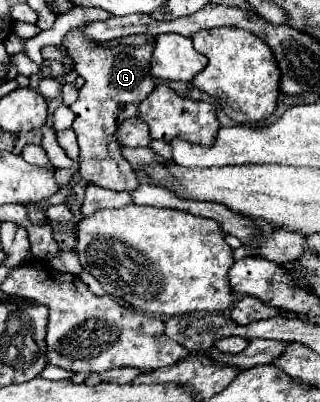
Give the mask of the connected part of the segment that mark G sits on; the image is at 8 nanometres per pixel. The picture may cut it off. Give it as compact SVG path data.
M80 29L67 33L62 43L74 57L78 75L86 79L86 85L80 89L76 103L70 107L76 115L72 129L76 131L80 145L78 171L88 183L100 185L104 189L134 191L140 185L140 181L134 175L128 161L124 161L122 157L122 145L116 139L116 131L122 121L138 115L138 105L154 89L154 81L150 75L150 57L154 45L148 43L142 47L104 49L98 43L84 39Z

